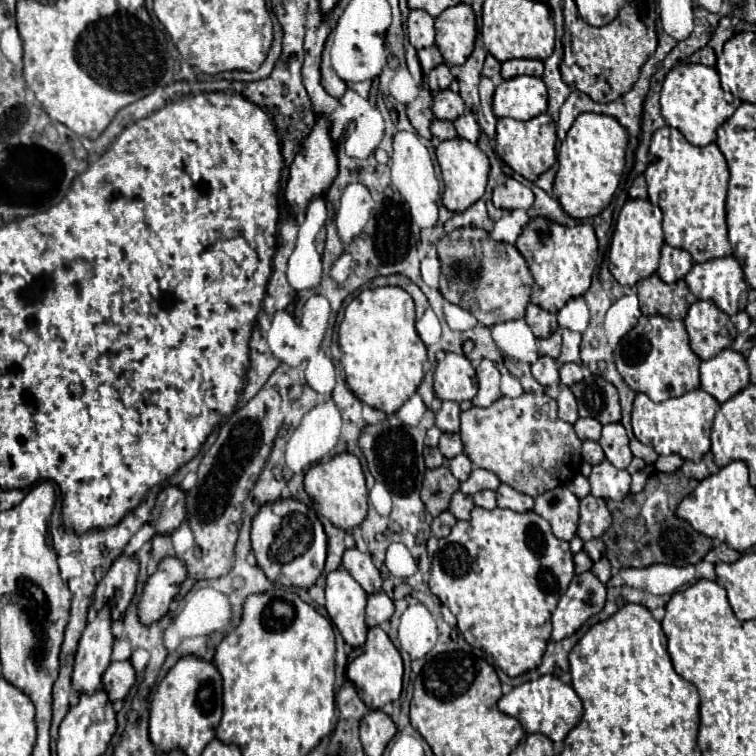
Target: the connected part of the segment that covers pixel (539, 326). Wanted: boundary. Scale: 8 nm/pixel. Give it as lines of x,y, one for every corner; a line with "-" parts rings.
530,304
530,306
528,306
524,320
526,320
526,324
532,328
532,332
534,332
536,338
550,336
550,334
558,328
556,314
550,314
550,312
542,310
542,308
536,306
536,304

